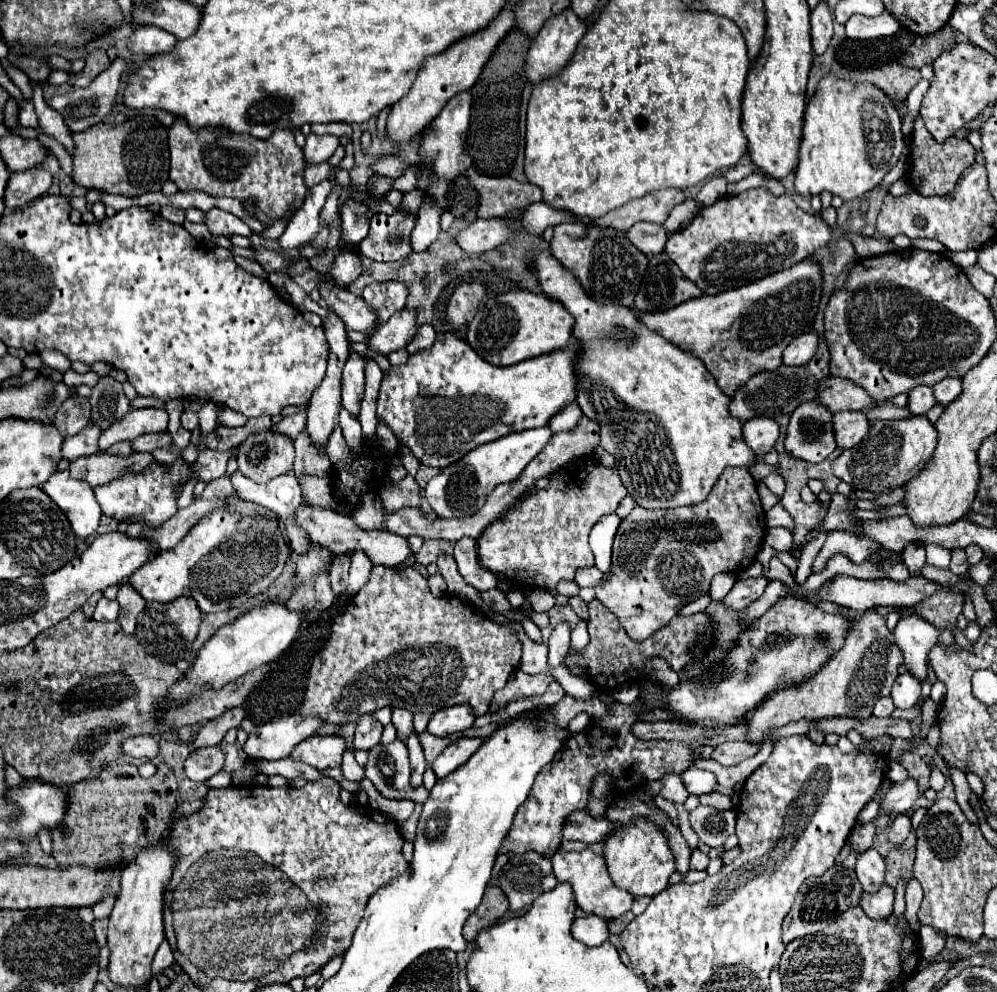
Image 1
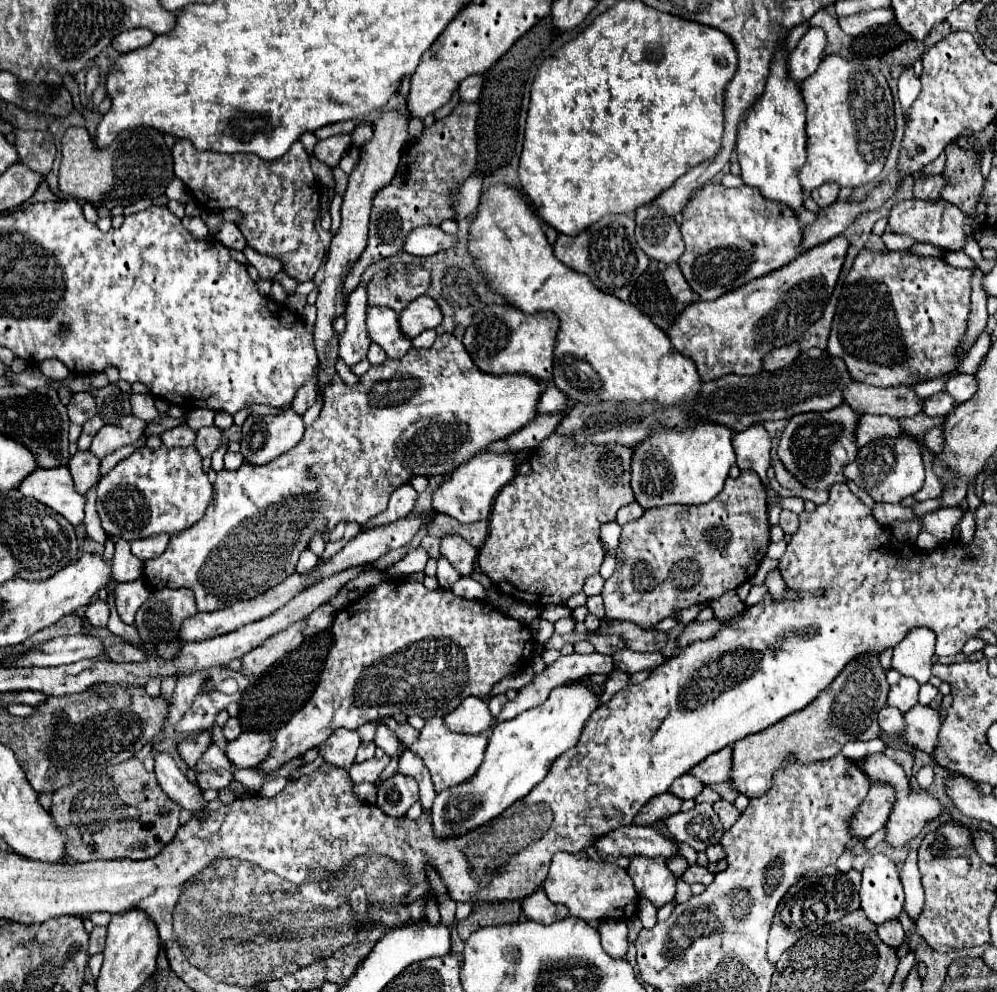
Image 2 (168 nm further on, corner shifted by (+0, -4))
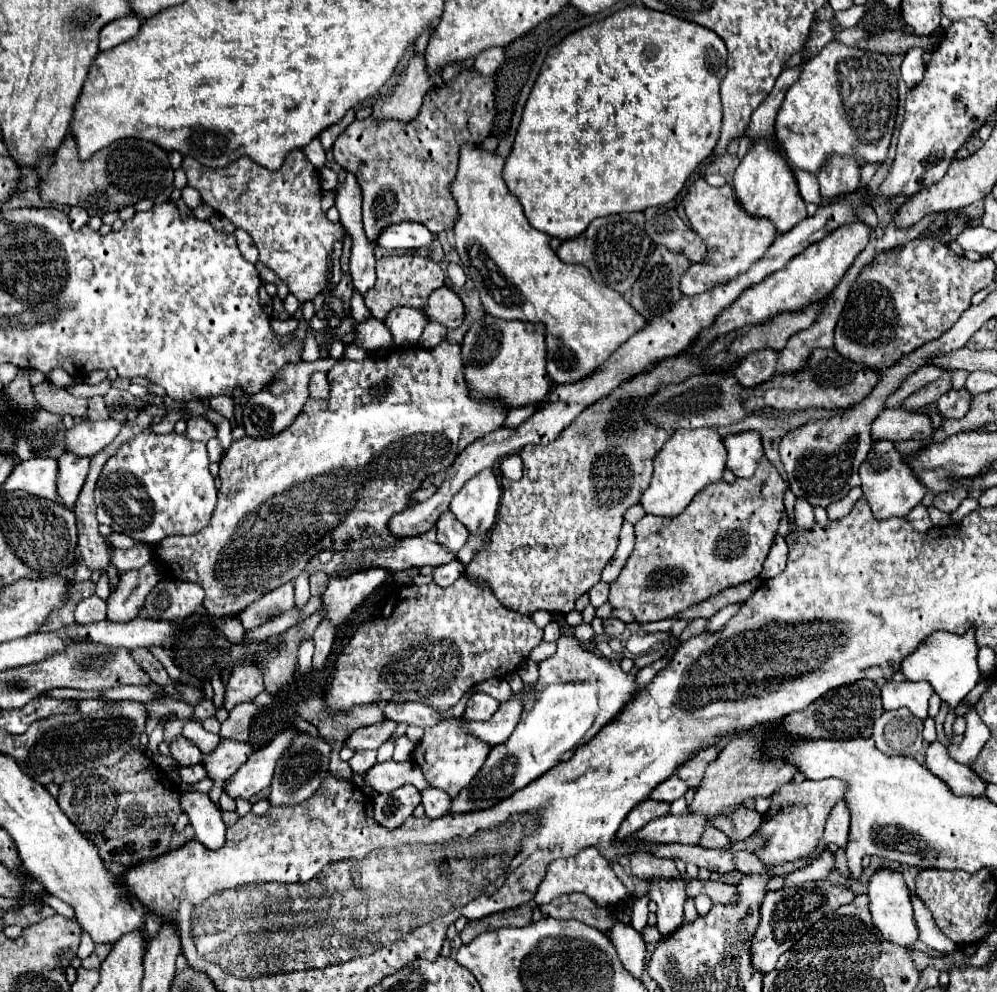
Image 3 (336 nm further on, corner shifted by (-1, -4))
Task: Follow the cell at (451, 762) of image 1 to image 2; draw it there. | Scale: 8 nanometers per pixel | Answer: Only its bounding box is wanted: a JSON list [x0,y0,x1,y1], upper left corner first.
[409,718,487,792]

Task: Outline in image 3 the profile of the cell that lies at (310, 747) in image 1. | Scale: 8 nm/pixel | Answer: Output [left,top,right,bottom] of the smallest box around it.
[346,720,396,752]

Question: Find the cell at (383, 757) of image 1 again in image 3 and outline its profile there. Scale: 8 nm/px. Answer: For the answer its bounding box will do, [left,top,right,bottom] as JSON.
[374,786,420,828]

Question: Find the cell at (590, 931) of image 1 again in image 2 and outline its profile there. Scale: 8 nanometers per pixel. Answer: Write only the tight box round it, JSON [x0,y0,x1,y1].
[599,920,629,958]

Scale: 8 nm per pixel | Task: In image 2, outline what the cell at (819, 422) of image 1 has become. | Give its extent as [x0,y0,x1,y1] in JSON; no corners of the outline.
[777,404,861,488]

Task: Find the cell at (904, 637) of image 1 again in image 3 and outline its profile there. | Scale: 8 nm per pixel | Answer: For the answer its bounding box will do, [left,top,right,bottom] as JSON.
[900,632,980,735]

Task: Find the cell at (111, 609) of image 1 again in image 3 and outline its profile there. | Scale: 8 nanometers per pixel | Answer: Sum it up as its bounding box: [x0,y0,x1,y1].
[76,596,106,624]

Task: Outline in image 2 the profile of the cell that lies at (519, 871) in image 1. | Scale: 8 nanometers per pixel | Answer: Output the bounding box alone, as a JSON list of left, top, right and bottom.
[521,888,569,924]

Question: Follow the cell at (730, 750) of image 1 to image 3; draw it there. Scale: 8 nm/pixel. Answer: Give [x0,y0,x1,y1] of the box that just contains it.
[678,746,720,788]

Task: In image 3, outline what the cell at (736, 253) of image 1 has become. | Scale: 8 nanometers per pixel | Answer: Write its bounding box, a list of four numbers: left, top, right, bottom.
[680,178,778,296]

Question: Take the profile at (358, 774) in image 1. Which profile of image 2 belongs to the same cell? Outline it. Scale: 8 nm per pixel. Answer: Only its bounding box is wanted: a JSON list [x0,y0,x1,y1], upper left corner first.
[349,754,391,784]

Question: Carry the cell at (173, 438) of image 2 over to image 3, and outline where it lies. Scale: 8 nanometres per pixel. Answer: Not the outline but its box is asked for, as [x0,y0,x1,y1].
[184,416,216,442]

